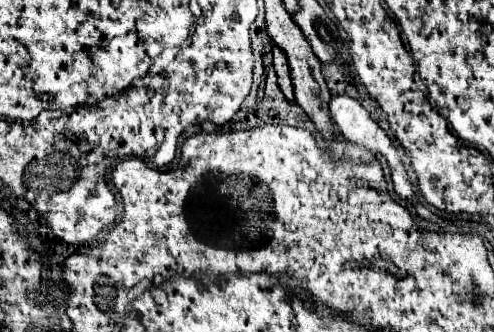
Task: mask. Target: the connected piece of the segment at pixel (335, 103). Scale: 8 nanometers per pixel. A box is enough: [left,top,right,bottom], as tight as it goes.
[329,94,415,198]

